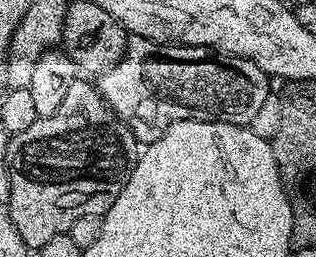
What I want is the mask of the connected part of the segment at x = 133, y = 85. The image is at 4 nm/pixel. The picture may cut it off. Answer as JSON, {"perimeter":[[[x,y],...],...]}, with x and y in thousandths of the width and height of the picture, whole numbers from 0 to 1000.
{"perimeter":[[[434,140],[402,160],[392,218],[364,257],[307,292],[304,331],[348,432],[449,560],[491,553],[544,482],[611,459],[627,475],[718,475],[737,490],[788,494],[797,451],[823,436],[835,389],[861,377],[858,307],[778,226],[680,218],[646,179],[516,171]]]}

